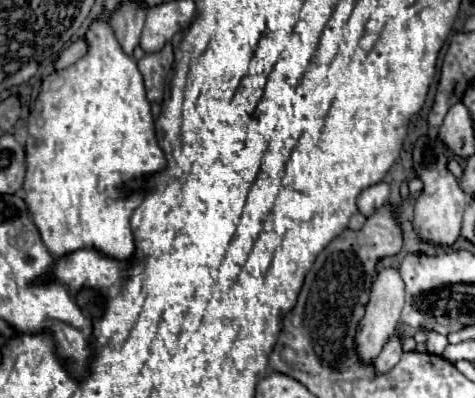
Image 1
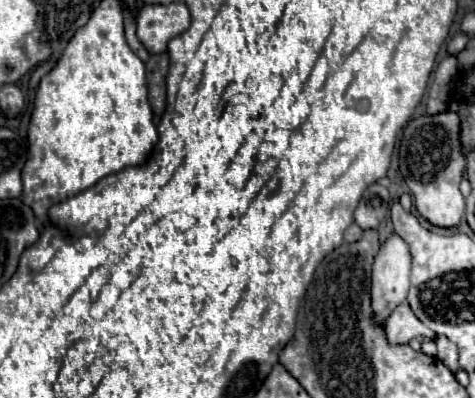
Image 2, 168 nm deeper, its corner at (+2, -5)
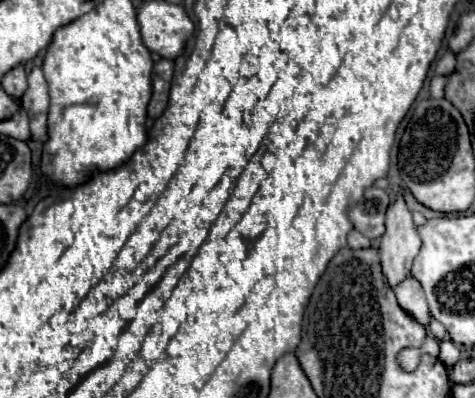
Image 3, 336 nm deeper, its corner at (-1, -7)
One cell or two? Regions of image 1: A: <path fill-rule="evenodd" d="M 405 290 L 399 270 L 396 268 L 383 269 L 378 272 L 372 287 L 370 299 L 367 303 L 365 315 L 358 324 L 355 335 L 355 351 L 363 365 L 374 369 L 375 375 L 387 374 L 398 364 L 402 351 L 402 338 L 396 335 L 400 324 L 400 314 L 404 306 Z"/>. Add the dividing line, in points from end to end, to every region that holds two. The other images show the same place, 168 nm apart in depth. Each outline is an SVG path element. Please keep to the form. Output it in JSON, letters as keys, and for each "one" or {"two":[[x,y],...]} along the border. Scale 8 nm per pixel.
{"A":{"two":[[395,334],[384,344],[370,367]]}}

